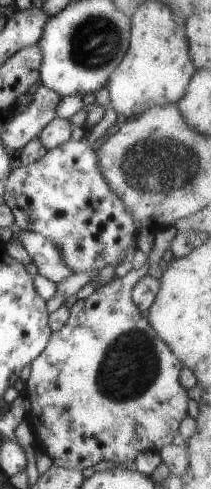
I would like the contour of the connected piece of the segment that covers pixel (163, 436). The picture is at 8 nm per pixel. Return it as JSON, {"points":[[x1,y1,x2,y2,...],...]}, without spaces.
{"points":[[173,225,159,229,155,232,156,237,148,259,139,270,132,270,122,278,113,278,107,284,97,287,86,299,77,299,70,309,70,317,67,319,65,326,61,330,52,333,45,350,30,364,31,373,29,379,25,382,24,391,30,400,30,407,25,420,34,434,36,447,48,454,56,467,82,471,89,468,89,466,94,466,101,460,128,464,135,461,141,452,146,450,160,452,166,444,173,444,178,441,181,421,193,409,195,396,189,393,180,383,180,370,184,367,182,362,173,354,165,341,157,336,157,332,151,326,148,318,141,316,142,312,137,308,132,297,133,286,148,274,147,269,150,264,162,262,163,253,169,250,177,233,178,230]]}

